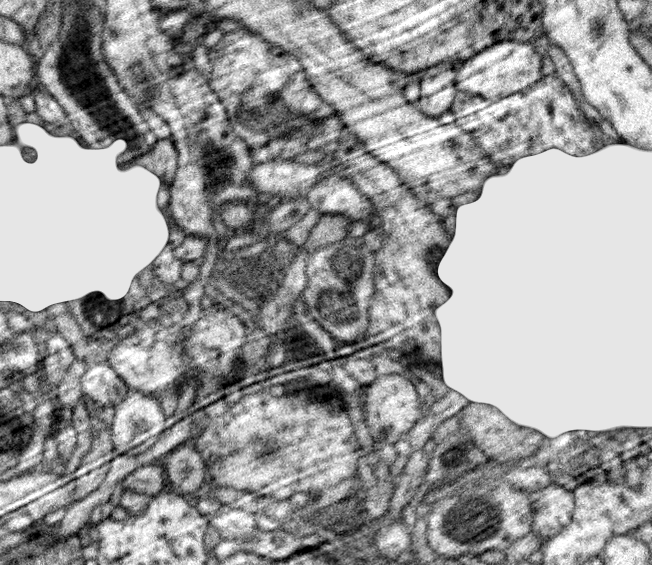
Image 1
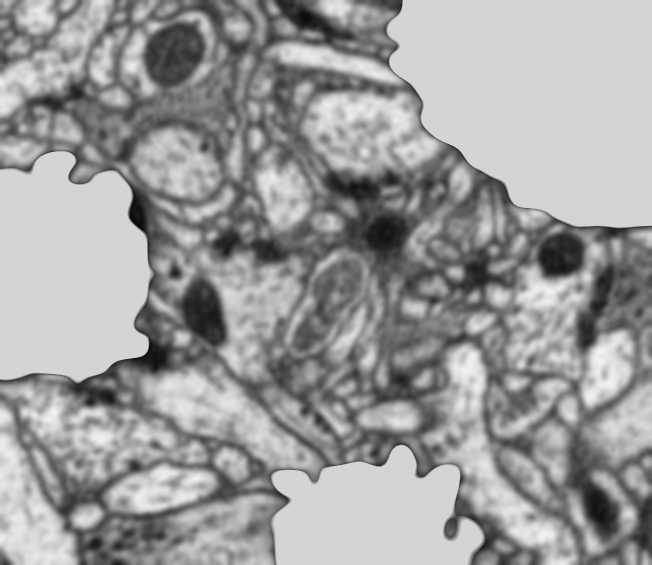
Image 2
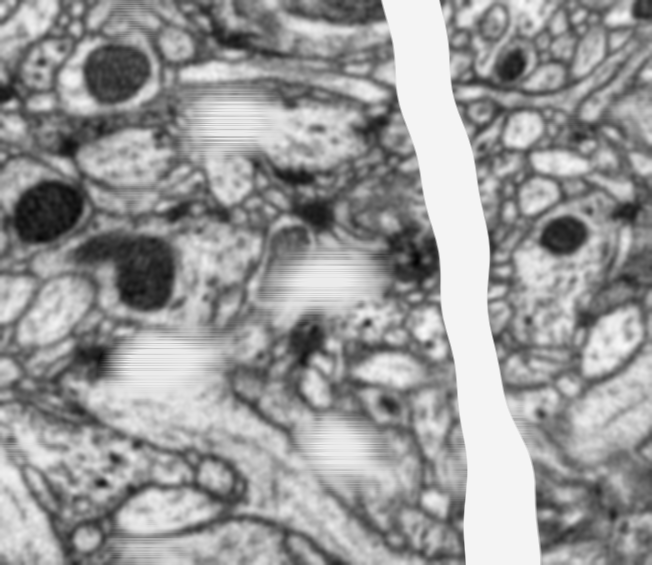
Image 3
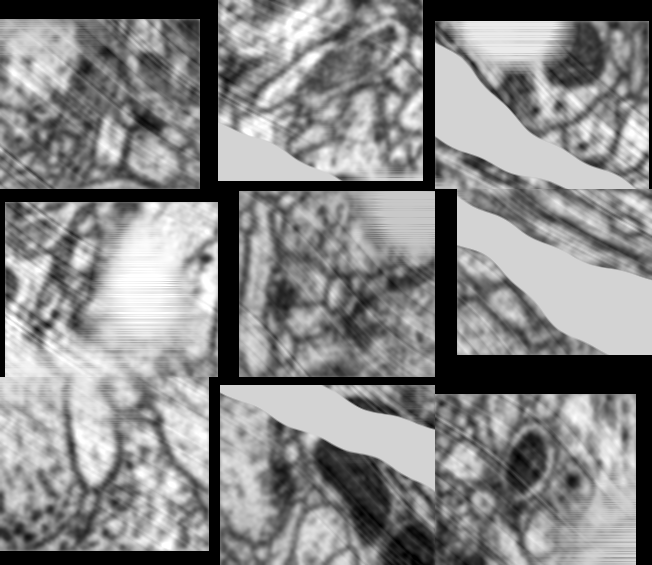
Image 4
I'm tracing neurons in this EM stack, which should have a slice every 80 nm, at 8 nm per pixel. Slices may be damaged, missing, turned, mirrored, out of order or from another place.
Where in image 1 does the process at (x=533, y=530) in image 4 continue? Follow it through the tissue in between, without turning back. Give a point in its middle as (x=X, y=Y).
(x=231, y=523)

